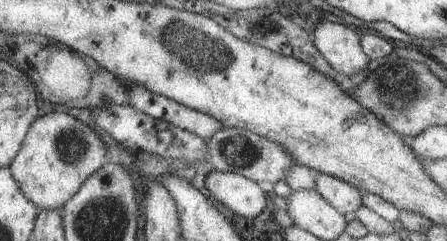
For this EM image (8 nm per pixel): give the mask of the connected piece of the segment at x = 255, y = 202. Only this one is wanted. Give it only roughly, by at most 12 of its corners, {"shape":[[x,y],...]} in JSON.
{"shape":[[212,172],[206,187],[243,217],[269,203],[259,183],[236,172]]}

